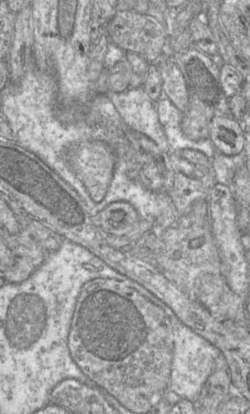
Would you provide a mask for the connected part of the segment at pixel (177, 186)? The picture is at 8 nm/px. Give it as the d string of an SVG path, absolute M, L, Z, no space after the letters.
M176 171L168 195L179 217L186 214L194 202L206 199L207 189L200 179Z

